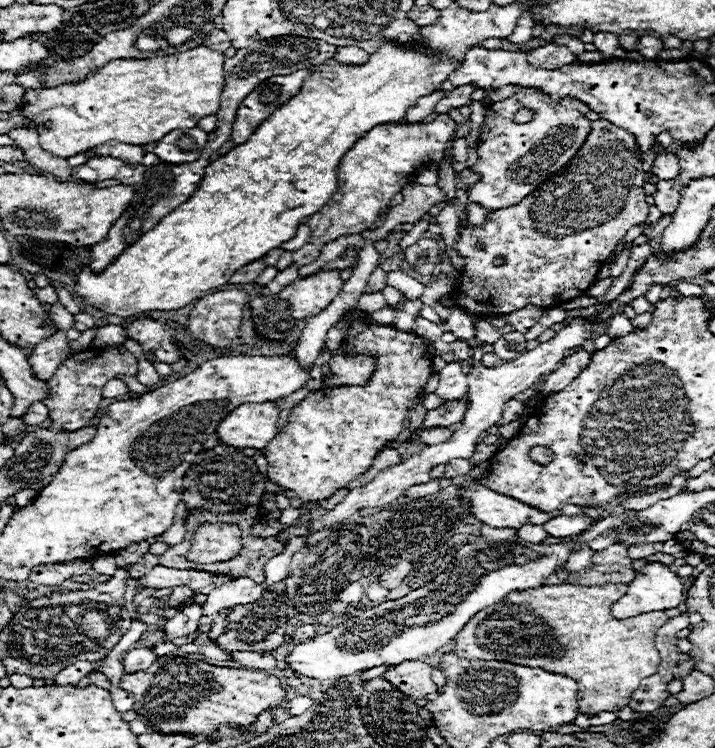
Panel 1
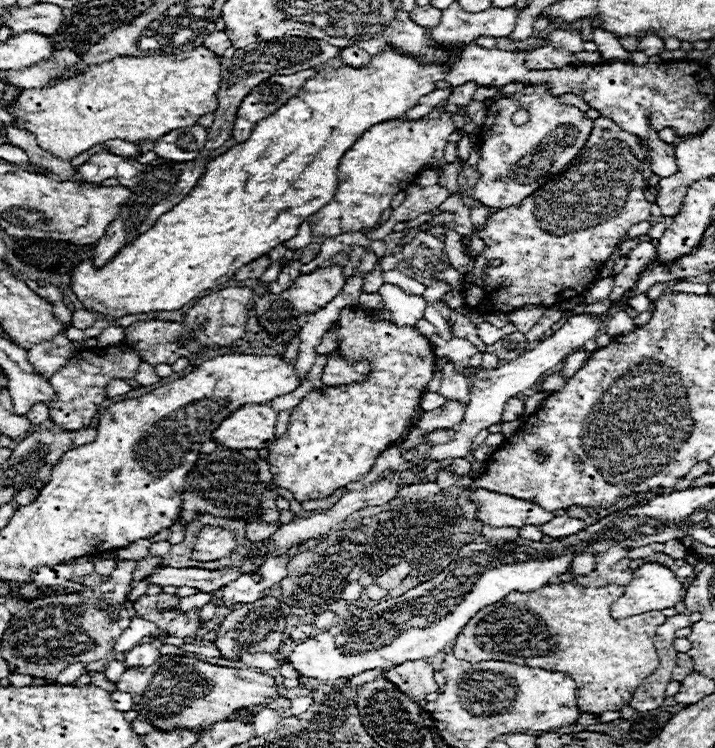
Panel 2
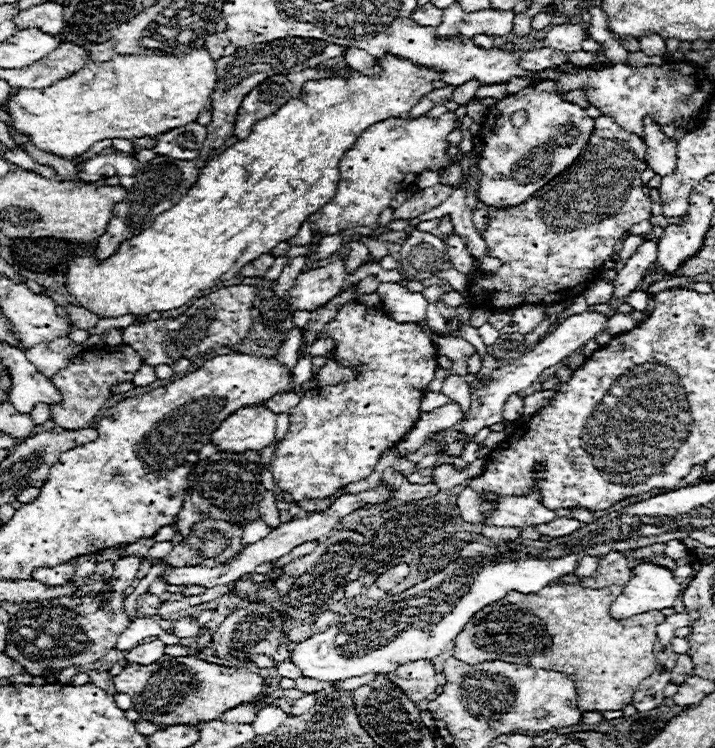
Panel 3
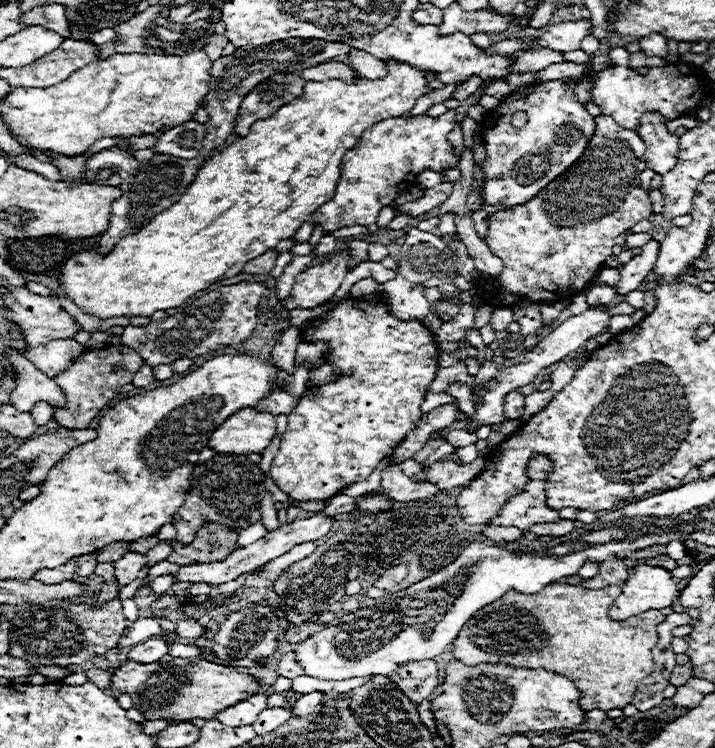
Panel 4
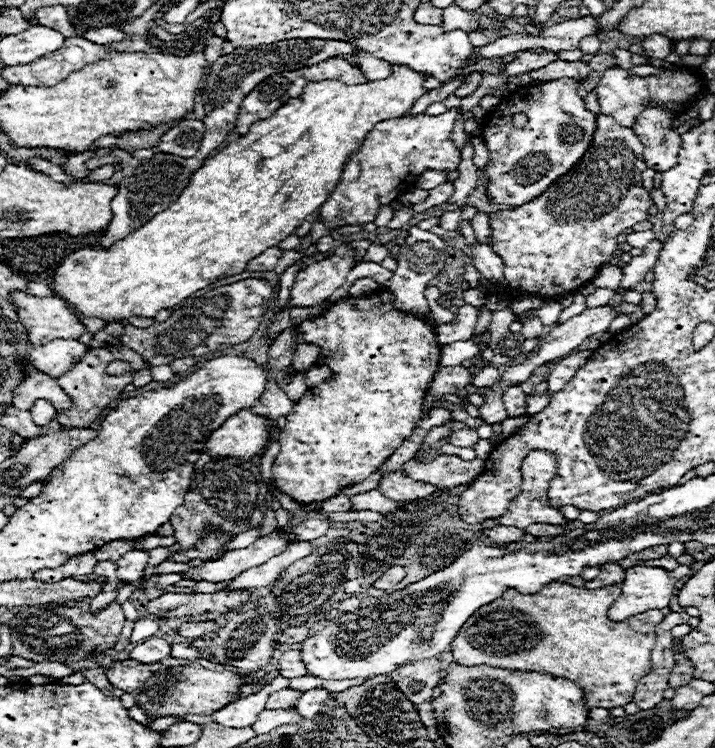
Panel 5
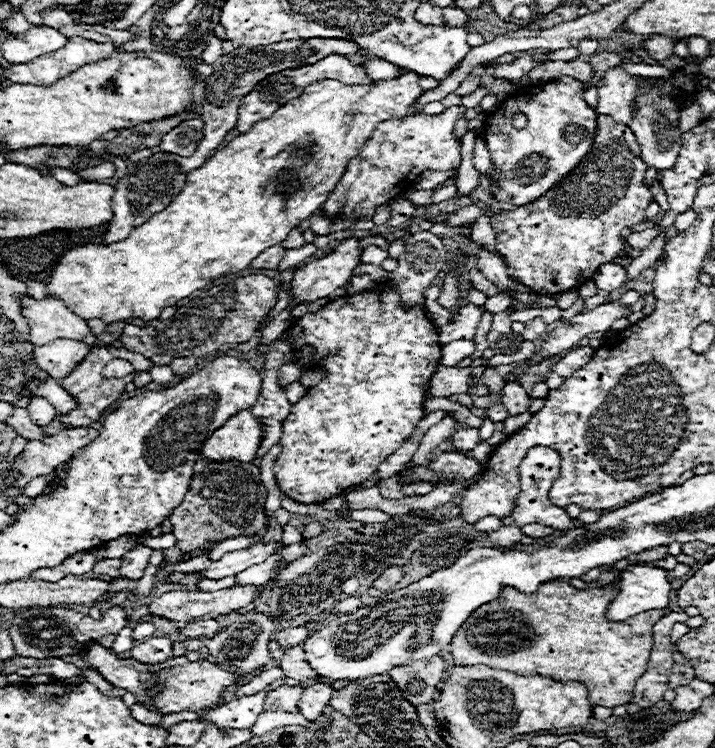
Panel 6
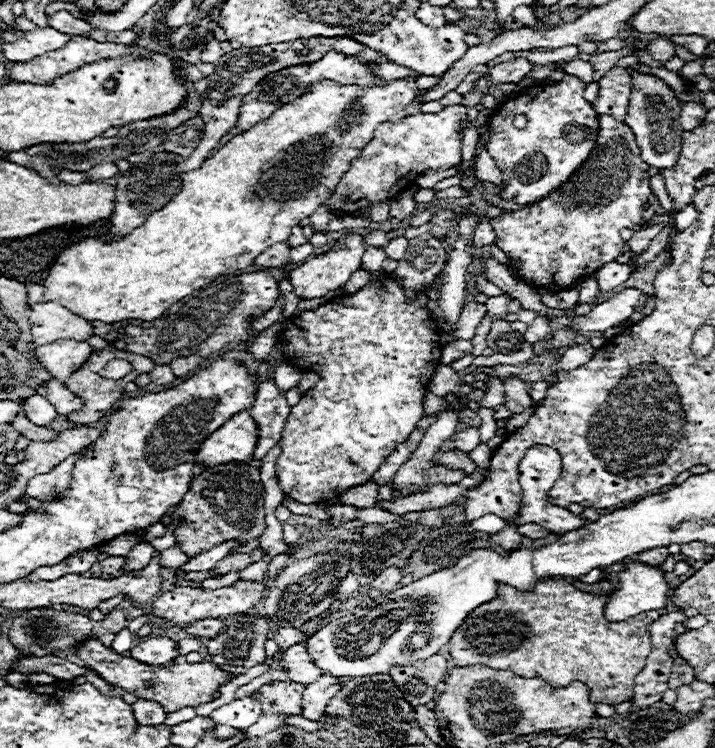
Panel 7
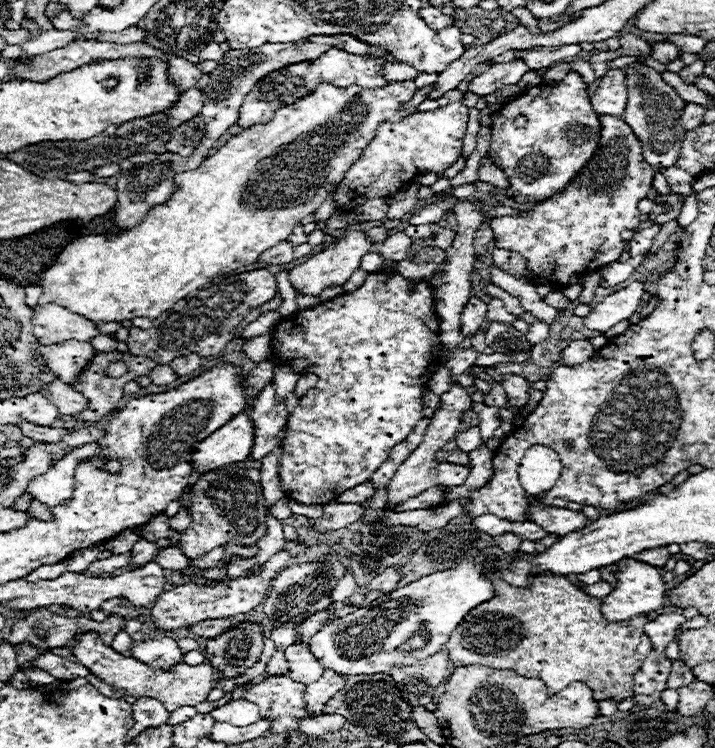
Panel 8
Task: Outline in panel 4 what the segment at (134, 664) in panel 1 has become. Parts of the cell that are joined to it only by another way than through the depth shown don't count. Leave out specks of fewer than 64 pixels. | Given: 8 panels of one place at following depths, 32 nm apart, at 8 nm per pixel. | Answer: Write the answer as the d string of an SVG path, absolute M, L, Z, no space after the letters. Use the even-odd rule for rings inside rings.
M150 638L142 644L136 644L130 650L128 660L140 662L140 664L152 664L152 662L158 662L166 654L168 654L168 642L164 642L162 638Z

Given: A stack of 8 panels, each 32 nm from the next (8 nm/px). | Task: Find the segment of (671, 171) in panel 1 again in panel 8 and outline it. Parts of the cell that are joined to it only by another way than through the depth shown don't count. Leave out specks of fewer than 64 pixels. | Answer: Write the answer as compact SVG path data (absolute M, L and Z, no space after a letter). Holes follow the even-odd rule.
M640 60L626 66L624 72L626 72L626 88L628 88L624 122L630 124L630 128L636 132L638 140L642 142L644 160L654 168L674 166L680 156L682 138L686 134L686 130L680 124L680 116L686 102L676 94L676 90L670 84L662 80L658 70L642 64Z

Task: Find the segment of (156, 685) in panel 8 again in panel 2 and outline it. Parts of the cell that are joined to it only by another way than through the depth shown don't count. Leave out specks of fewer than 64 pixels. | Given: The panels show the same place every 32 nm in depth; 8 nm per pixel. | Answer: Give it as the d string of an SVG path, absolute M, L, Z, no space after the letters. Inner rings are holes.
M160 656L160 660L148 668L126 668L116 688L132 694L134 710L152 726L160 730L192 728L198 732L208 724L226 720L226 716L238 708L258 712L278 694L272 676L252 672L250 668L214 666L186 656Z

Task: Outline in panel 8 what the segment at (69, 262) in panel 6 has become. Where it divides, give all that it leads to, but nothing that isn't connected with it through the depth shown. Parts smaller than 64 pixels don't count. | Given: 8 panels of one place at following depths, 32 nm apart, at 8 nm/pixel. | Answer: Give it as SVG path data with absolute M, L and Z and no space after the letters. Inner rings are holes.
M328 82L320 84L312 94L300 98L298 102L290 104L290 106L284 106L276 112L276 116L268 122L268 124L256 124L256 126L250 126L246 130L242 130L240 134L232 136L222 148L218 148L212 156L208 156L200 168L196 170L190 170L190 172L182 172L174 178L176 182L176 192L170 196L170 200L166 200L162 206L158 208L152 208L138 226L130 228L130 230L116 230L116 232L100 232L100 234L86 234L86 236L80 236L76 238L74 242L70 242L62 252L60 256L56 258L56 262L40 276L40 282L38 286L42 288L42 296L38 300L38 306L42 304L50 304L50 302L56 302L60 306L66 306L70 312L74 314L82 314L84 318L88 320L94 320L94 322L118 322L118 320L132 320L132 318L138 318L138 316L146 316L150 320L158 318L162 312L170 310L178 300L186 298L192 290L200 290L204 288L208 282L212 282L218 274L228 274L240 266L246 266L246 264L252 264L258 260L258 256L266 250L266 248L272 248L274 244L278 242L284 242L288 240L288 236L292 234L294 226L300 224L300 220L306 216L306 214L312 214L320 208L320 204L326 200L326 196L330 192L336 190L336 184L342 182L344 174L348 172L348 168L362 156L362 150L370 144L370 140L374 138L378 126L382 122L396 122L400 118L404 118L404 112L398 110L398 104L400 102L408 102L416 92L416 86L414 82L390 82L388 86L384 88L374 88L374 90L364 90L360 86L346 86L346 88L338 88L338 86L332 86Z

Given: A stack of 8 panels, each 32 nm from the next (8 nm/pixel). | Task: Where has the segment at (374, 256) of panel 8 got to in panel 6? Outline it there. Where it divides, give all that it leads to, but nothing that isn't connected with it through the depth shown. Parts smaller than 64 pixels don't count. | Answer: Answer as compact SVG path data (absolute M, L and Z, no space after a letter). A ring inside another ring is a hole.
M370 245L363 251L361 262L380 266L386 258L388 258L388 252L386 252L386 250L382 250L382 248L378 248L378 246L375 245Z

